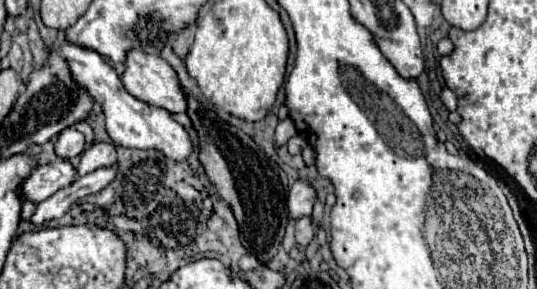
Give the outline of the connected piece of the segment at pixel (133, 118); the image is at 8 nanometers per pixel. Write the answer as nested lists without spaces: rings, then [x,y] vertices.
[[[62,43],[60,47],[62,57],[70,65],[70,71],[78,85],[86,87],[86,91],[92,95],[96,103],[102,105],[106,115],[106,133],[114,141],[114,145],[126,147],[126,149],[158,149],[164,155],[170,155],[170,159],[186,159],[192,151],[192,141],[182,125],[178,125],[168,111],[162,111],[160,107],[150,107],[148,103],[142,103],[140,99],[134,99],[118,79],[118,73],[108,65],[108,61],[98,55],[96,51],[82,49],[72,43]]]

